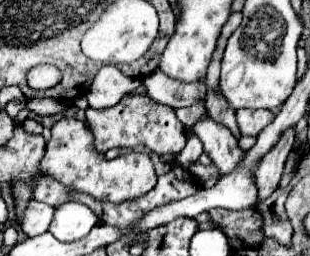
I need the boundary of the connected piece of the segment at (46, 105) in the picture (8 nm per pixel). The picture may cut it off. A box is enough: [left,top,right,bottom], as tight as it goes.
[27,99,63,115]

